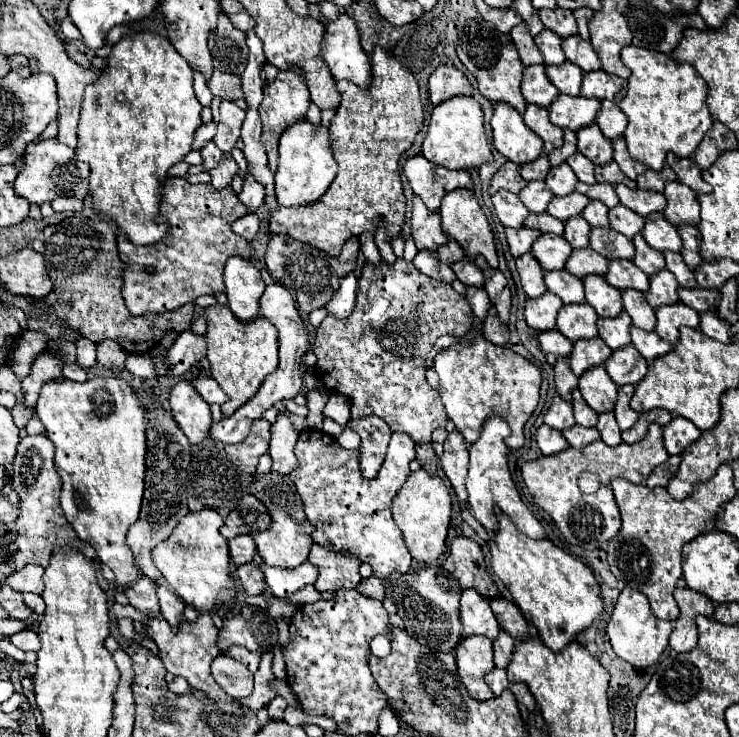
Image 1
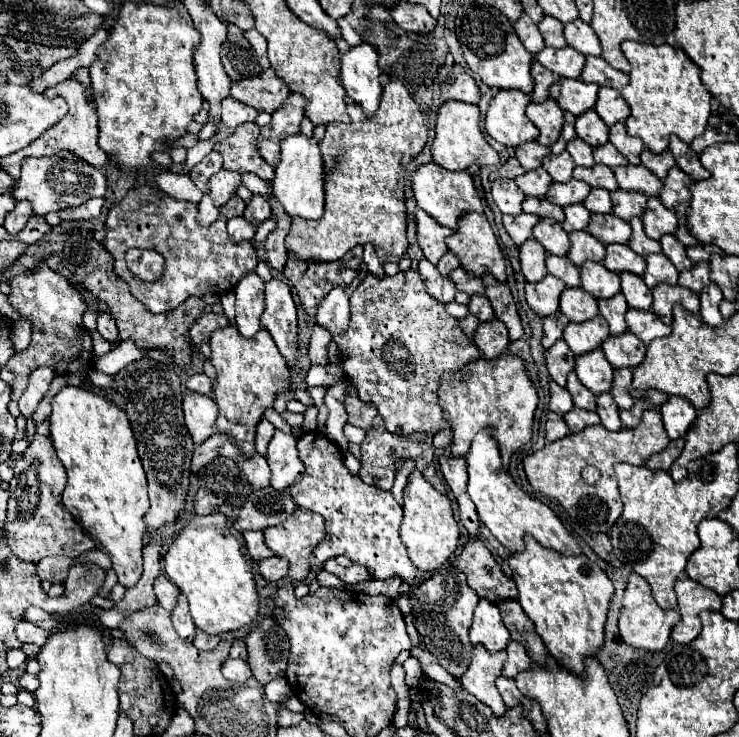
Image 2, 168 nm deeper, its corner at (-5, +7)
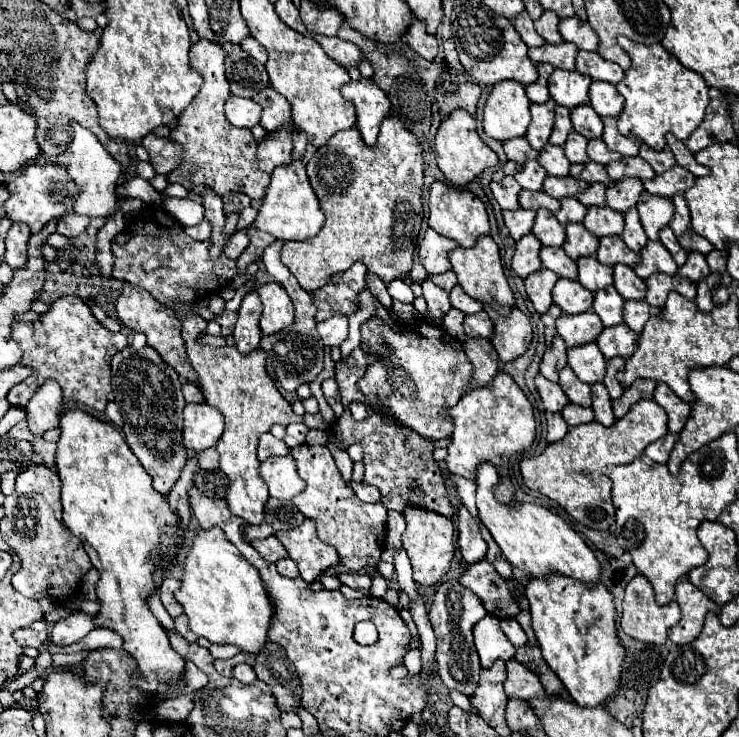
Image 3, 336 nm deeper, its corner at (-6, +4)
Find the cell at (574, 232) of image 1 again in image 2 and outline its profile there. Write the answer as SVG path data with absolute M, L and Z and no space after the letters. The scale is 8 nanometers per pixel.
M572 204L564 210L566 214L566 220L562 222L564 230L570 234L570 232L576 232L576 230L586 230L588 228L588 222L590 222L590 212L586 212L584 204Z

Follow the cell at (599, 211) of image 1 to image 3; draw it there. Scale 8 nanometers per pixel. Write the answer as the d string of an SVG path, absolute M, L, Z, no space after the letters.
M591 183L585 191L581 191L581 193L577 195L577 199L579 199L585 207L591 207L591 205L603 207L603 205L605 205L605 185L603 185L603 183Z

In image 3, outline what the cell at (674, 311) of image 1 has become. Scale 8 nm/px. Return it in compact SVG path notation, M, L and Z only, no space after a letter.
M653 273L647 281L647 295L645 295L645 301L651 305L651 307L663 307L669 291L677 291L681 293L683 297L687 299L695 299L695 283L693 281L687 281L679 275L667 275L667 273Z

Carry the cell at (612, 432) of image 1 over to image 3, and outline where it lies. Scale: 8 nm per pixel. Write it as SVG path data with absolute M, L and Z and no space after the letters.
M593 383L591 385L591 393L593 393L593 413L595 413L595 421L599 421L601 425L613 425L615 417L611 411L611 397L607 395L607 389L603 383Z

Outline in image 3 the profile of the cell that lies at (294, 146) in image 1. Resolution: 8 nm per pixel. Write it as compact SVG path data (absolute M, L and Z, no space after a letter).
M291 161L287 167L277 167L271 175L265 197L261 199L261 209L253 221L257 231L271 233L279 241L307 241L319 233L325 223L325 215L319 209L317 195L311 189L305 167L301 161Z

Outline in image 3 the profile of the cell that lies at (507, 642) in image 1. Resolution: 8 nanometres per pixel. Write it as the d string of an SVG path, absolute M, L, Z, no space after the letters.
M517 659L507 661L507 673L509 673L509 677L505 681L507 697L515 697L515 699L529 703L529 701L545 695L545 689L539 683L537 675L533 671L529 671L525 665L521 665Z

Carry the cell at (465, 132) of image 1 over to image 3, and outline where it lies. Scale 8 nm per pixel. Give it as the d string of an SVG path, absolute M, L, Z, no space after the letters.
M459 109L443 119L437 135L435 135L435 151L437 151L437 165L443 171L445 179L453 187L465 187L473 181L483 169L493 169L497 165L497 155L481 141L475 129L475 119L467 115L467 111Z

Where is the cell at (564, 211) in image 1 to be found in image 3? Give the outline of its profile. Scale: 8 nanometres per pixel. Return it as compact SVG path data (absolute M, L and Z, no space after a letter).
M571 175L567 177L547 177L543 183L543 191L553 195L555 199L563 199L563 197L575 197L579 191L583 191L587 187L587 183L583 183L581 179L575 179Z

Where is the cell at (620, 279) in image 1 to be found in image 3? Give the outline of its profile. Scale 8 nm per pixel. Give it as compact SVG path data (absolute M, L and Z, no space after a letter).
M611 235L611 237L601 237L599 239L599 249L597 249L597 259L603 263L603 265L617 265L617 263L623 263L623 265L629 265L629 267L635 267L639 263L639 255L635 251L631 251L621 237L617 235Z

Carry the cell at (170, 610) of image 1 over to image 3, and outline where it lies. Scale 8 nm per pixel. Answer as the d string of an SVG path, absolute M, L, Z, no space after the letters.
M179 615L177 619L175 619L175 629L177 629L177 633L179 635L183 635L187 641L197 641L197 637L191 633L191 629L187 627L187 617L185 615Z

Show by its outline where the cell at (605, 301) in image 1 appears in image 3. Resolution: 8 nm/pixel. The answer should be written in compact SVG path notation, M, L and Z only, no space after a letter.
M595 257L577 259L577 269L579 269L577 281L593 293L613 283L613 267L599 263Z

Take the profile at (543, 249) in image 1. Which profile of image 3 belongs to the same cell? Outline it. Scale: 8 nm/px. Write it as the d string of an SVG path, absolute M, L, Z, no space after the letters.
M539 209L533 223L535 237L547 247L561 247L565 241L565 227L547 209Z

